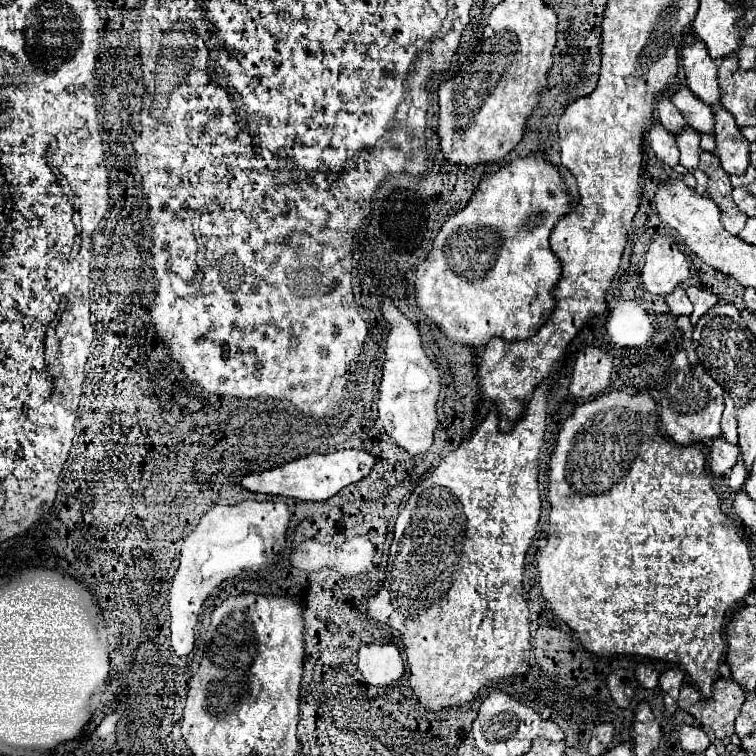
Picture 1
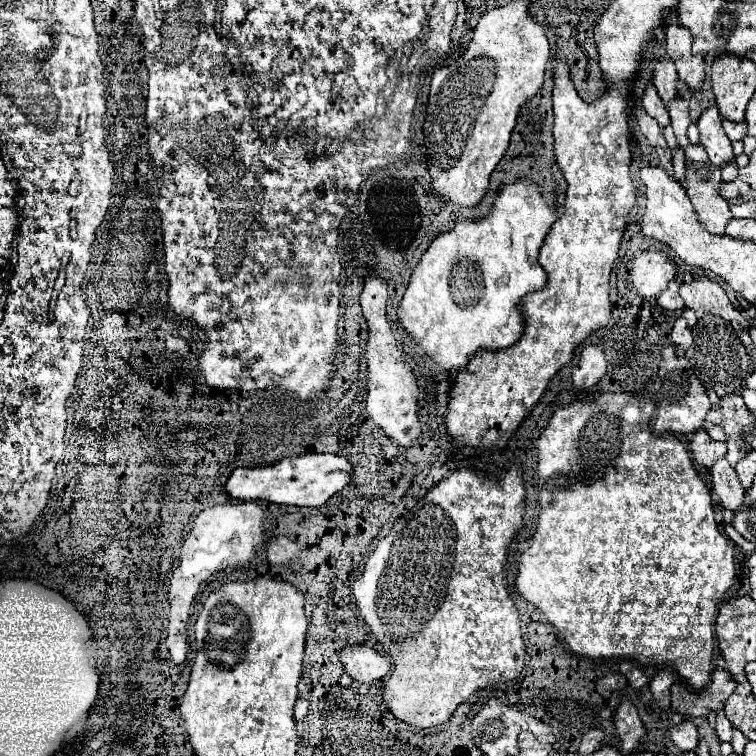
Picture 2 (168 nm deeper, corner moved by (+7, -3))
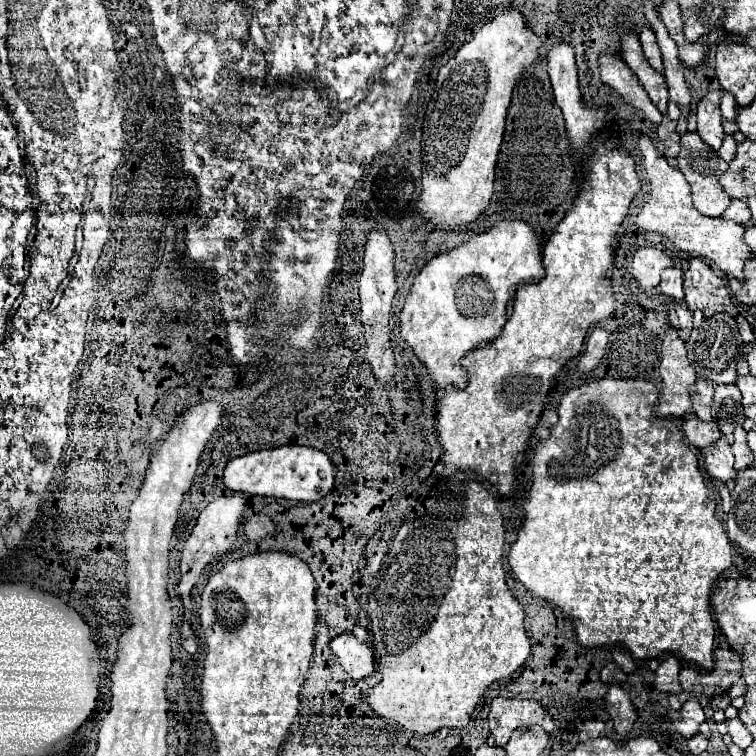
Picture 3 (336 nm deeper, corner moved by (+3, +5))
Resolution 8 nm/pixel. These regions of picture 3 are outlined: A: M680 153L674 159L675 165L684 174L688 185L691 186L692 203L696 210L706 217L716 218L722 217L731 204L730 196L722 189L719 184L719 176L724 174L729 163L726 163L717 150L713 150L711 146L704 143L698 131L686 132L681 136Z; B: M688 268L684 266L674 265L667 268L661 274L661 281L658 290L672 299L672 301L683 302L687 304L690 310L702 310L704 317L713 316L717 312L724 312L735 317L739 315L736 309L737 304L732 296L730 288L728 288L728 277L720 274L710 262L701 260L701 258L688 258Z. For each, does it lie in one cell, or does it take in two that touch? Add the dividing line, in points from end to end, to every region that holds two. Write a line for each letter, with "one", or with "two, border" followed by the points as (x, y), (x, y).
A: one
B: two, border (683, 268), (682, 288), (685, 300)

